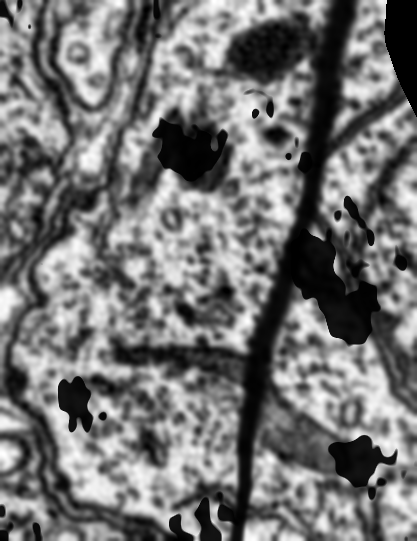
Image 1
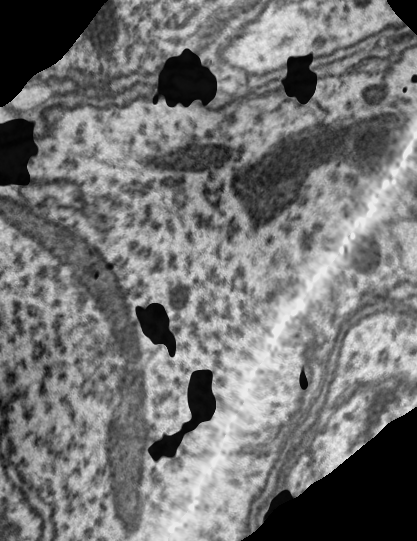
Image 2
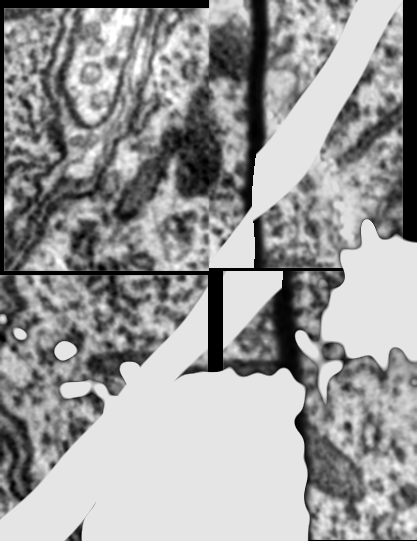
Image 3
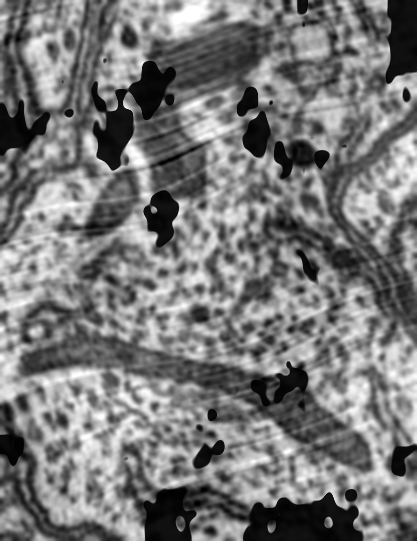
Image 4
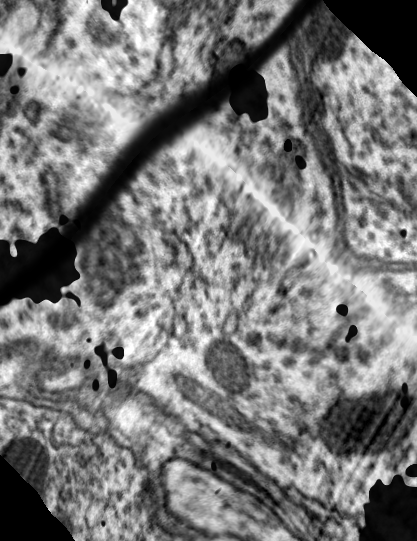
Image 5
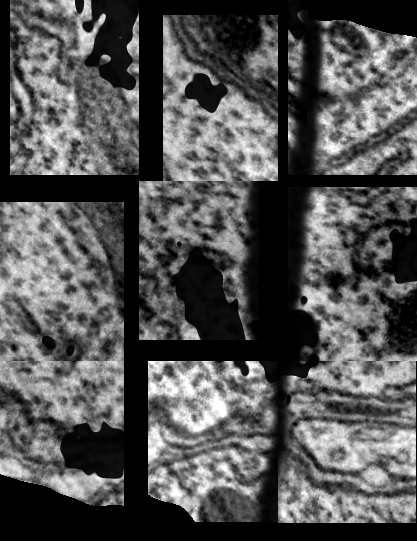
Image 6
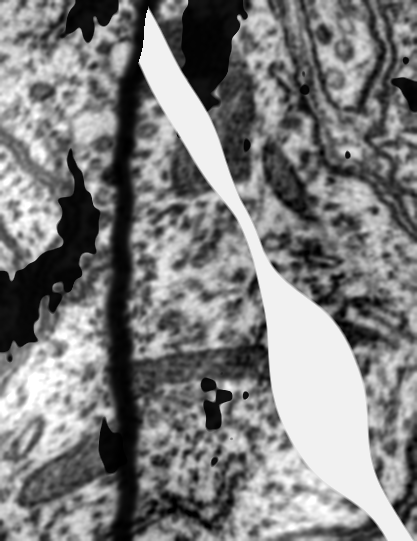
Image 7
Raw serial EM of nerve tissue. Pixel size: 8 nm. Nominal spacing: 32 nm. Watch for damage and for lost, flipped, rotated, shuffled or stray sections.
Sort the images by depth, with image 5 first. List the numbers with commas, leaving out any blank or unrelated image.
5, 6, 1, 3, 7, 4, 2

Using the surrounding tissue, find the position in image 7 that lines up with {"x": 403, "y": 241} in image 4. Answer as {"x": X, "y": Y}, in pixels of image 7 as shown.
{"x": 5, "y": 254}

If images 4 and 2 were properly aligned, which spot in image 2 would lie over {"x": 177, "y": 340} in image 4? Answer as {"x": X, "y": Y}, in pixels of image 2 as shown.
{"x": 146, "y": 293}

